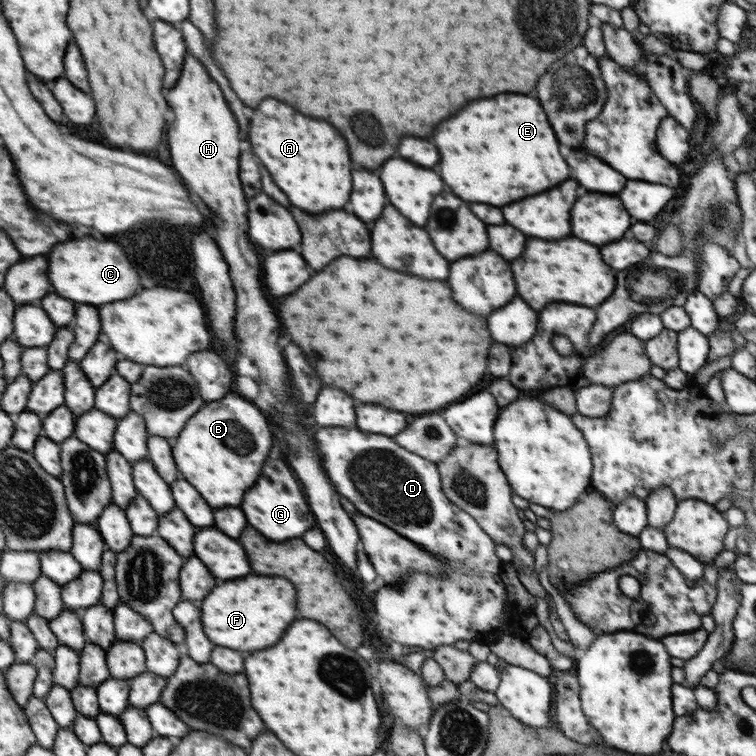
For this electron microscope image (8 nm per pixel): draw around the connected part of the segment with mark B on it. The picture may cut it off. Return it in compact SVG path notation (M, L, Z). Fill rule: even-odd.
M226 394L222 400L209 402L193 416L192 424L184 428L184 436L172 443L172 454L179 474L204 496L212 508L240 506L244 492L254 486L262 474L264 460L272 448L272 434L266 418L260 410L256 410L254 402L250 406L250 402L238 394ZM240 420L260 420L260 426L256 426L254 432L258 434L254 436L256 448L248 456L240 456Z

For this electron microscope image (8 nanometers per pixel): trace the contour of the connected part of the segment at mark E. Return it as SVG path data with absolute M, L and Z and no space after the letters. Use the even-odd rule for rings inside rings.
M498 94L486 100L474 100L452 120L446 120L434 132L434 144L406 138L398 152L416 164L436 166L456 196L468 202L506 206L514 200L544 192L568 180L568 166L558 152L558 140L538 100L524 94Z

